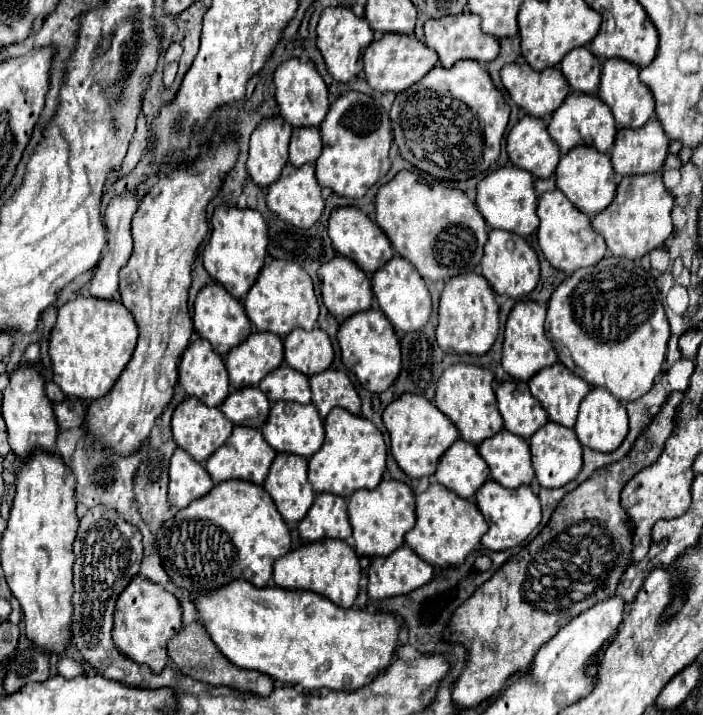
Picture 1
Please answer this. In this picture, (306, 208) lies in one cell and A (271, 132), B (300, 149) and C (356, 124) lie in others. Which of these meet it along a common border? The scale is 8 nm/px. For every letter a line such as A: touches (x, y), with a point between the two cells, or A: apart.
A: touches (278, 178)
B: touches (301, 165)
C: touches (316, 178)

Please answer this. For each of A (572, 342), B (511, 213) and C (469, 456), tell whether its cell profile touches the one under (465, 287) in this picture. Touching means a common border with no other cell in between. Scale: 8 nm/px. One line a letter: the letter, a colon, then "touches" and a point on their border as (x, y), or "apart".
A: apart
B: apart
C: apart

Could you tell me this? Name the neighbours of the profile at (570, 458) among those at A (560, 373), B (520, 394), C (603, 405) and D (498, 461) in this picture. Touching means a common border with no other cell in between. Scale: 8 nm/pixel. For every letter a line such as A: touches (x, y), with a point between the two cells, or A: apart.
A: touches (561, 424)
B: touches (538, 428)
C: touches (578, 438)
D: touches (531, 459)

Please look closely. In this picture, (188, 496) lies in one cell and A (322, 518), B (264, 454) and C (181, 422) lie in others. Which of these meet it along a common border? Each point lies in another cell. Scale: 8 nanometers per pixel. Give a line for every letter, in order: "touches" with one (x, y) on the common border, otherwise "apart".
A: apart
B: touches (209, 473)
C: touches (190, 455)

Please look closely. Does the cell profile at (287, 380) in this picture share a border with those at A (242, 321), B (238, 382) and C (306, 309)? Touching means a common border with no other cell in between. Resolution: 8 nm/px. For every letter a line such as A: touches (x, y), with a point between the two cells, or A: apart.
A: apart
B: touches (269, 372)
C: apart

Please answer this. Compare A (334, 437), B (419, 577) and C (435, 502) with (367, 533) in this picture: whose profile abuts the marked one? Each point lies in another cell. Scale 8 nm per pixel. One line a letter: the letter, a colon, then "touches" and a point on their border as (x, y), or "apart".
A: touches (366, 488)
B: touches (388, 554)
C: touches (415, 519)

